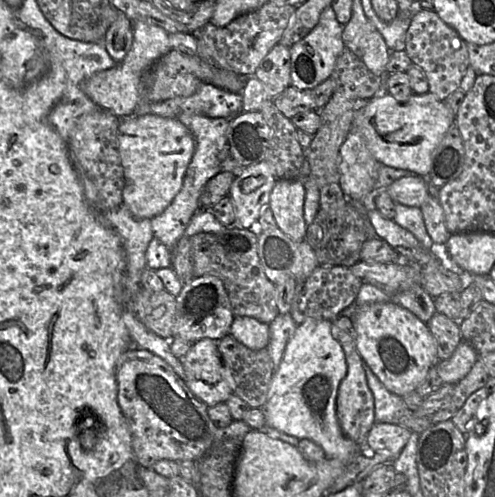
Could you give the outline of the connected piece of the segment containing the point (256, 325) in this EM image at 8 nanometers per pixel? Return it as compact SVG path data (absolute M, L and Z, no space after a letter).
M235 316L229 334L252 350L266 348L269 343L269 325L247 316Z

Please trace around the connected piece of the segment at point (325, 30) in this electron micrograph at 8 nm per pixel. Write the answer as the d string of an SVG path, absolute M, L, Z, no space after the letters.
M332 5L327 6L322 11L317 25L290 47L291 86L299 90L314 89L331 77L336 61L345 48L342 31L343 26L337 21Z

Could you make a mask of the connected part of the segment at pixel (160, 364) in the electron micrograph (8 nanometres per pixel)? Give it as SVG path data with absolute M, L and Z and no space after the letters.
M138 348L126 350L117 364L116 382L118 405L128 423L132 450L139 466L151 468L162 459L197 462L215 444L218 427L208 416L208 406L157 355Z

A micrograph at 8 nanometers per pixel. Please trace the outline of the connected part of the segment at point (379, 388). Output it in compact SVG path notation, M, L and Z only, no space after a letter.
M362 361L362 365L368 386L374 396L375 422L400 425L418 434L432 425L430 417L415 416L414 411L405 404L403 397L390 392L365 361Z

